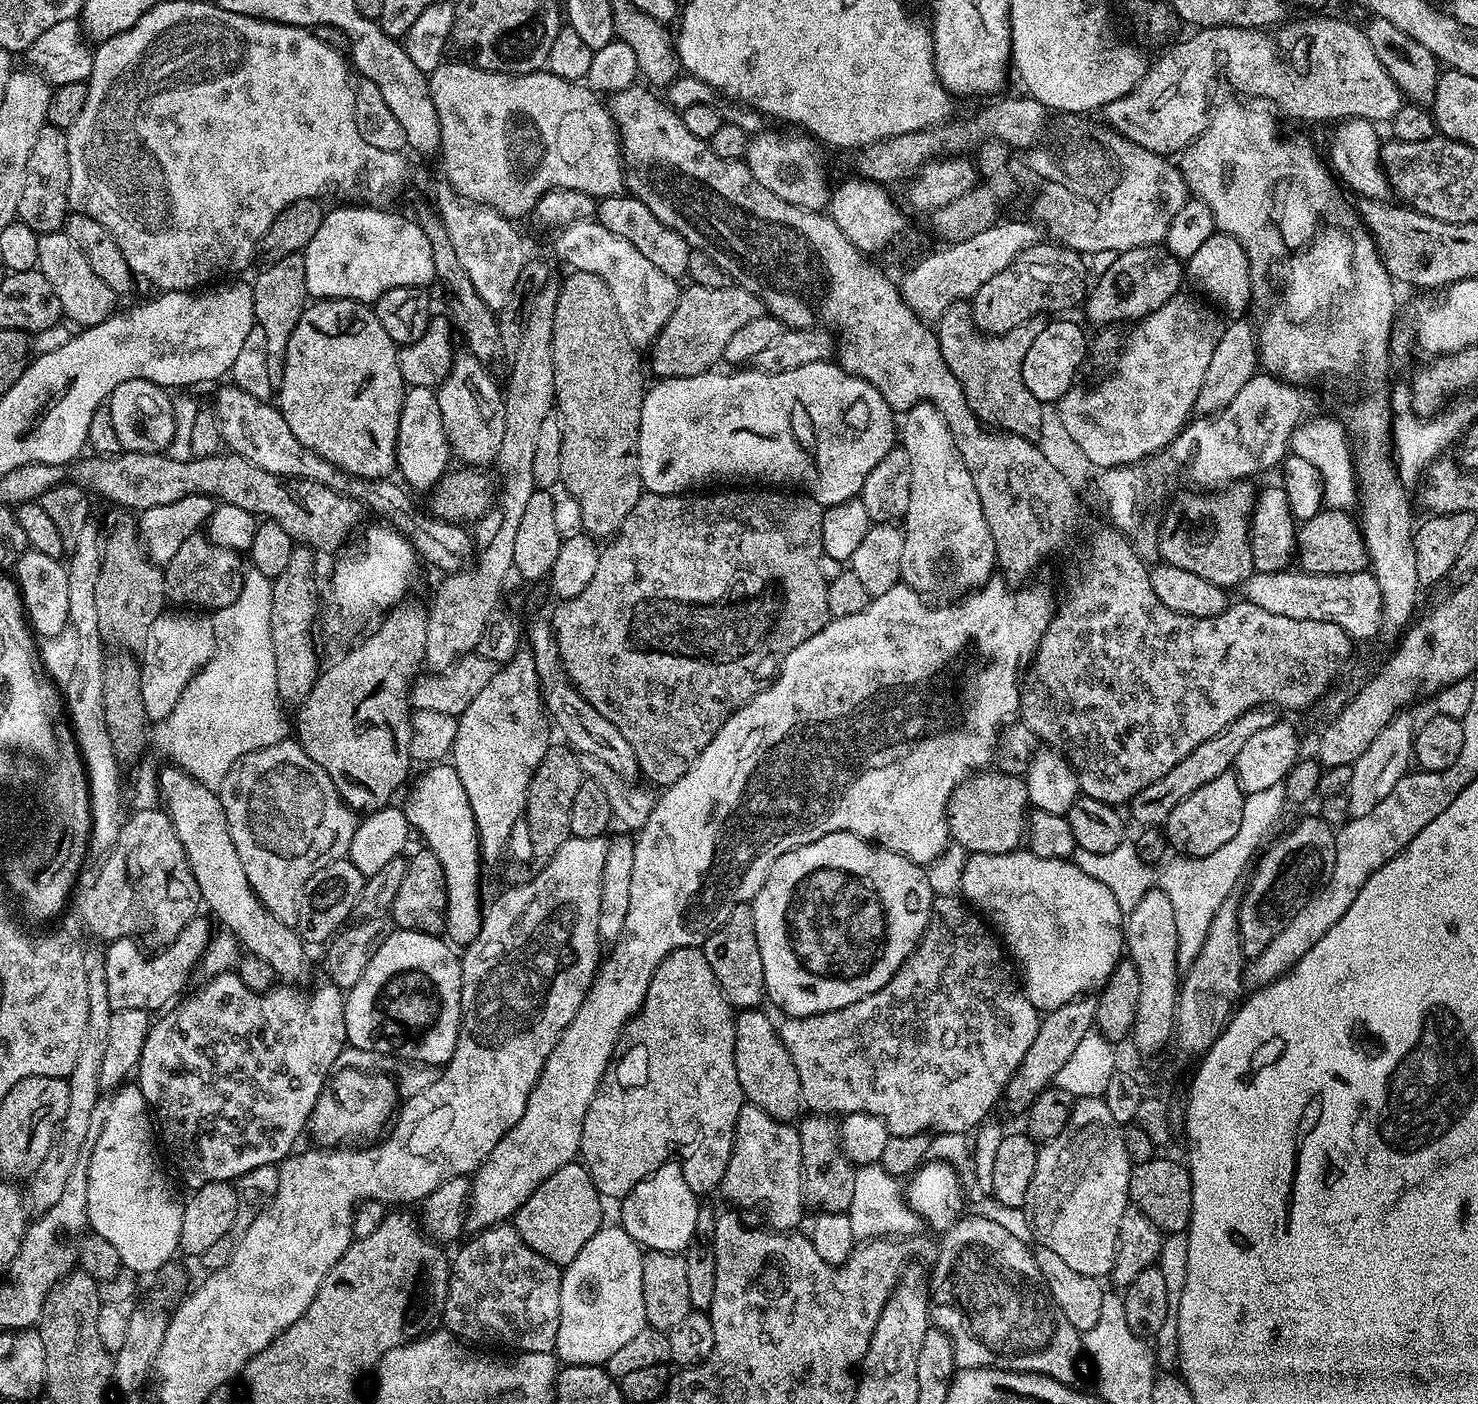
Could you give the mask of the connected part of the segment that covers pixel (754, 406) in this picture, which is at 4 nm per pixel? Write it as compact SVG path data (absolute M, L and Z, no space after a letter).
M819 360L818 362L810 362L810 366L798 366L798 370L786 370L785 372L762 372L759 370L751 370L752 372L744 372L748 370L728 370L732 372L724 373L721 370L709 370L698 374L697 376L669 376L660 378L655 381L656 385L649 387L644 393L644 401L642 402L642 422L640 423L640 433L638 434L638 470L640 471L640 483L645 493L653 492L659 496L679 496L681 494L691 493L693 490L700 490L703 484L716 484L712 486L720 486L723 480L749 480L752 484L764 484L760 486L787 486L792 490L799 490L801 493L812 496L822 505L824 509L833 508L835 504L841 504L847 500L855 500L859 497L860 491L863 490L863 480L872 471L878 462L882 461L886 455L890 454L893 448L898 444L898 420L892 411L892 407L886 402L886 398L882 398L882 394L878 394L878 390L874 390L874 386L870 386L870 382L866 382L857 376L851 376L850 373L841 368L839 363L829 362L828 360Z

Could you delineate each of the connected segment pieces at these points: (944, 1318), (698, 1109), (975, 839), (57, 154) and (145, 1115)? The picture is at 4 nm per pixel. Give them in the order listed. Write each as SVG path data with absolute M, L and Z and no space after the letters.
M973 1214L961 1215L955 1224L950 1225L940 1240L940 1253L936 1256L936 1266L930 1270L930 1320L950 1338L954 1346L957 1369L965 1368L1001 1368L1007 1372L1037 1372L1039 1376L1049 1376L1063 1384L1072 1384L1076 1376L1076 1359L1082 1356L1082 1336L1070 1322L1066 1322L1066 1314L1054 1302L1048 1293L1048 1284L1038 1270L1033 1249L1027 1243L1018 1241L1005 1227L990 1221L988 1218Z
M703 947L674 950L654 970L640 1011L621 1032L612 1061L586 1110L586 1122L582 1122L579 1159L601 1197L623 1201L642 1178L673 1158L682 1165L692 1192L719 1189L734 1146L738 1110L746 1102L734 1066L735 1025L736 1012L722 994Z
M981 770L958 785L948 803L948 835L969 854L1006 854L1021 847L1030 811L1028 786L1003 770Z
M50 123L38 130L34 150L26 162L26 178L22 186L22 198L18 202L17 217L30 230L41 232L58 232L64 227L70 215L68 187L70 186L70 158L68 157L68 133Z
M125 1083L113 1096L116 1097L106 1106L102 1134L98 1134L98 1142L90 1154L88 1167L90 1187L86 1194L88 1228L95 1235L106 1238L106 1242L110 1242L114 1250L118 1250L118 1258L125 1269L135 1274L141 1272L156 1274L173 1259L172 1255L177 1255L185 1201L182 1196L180 1200L175 1186L168 1181L168 1176L164 1173L159 1158L156 1157L158 1144L154 1139L154 1120L139 1083Z

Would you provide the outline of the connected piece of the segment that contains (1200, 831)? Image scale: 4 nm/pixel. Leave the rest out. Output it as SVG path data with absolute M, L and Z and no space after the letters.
M1226 771L1214 782L1206 782L1206 786L1198 786L1190 798L1182 798L1174 810L1170 810L1170 818L1162 826L1167 843L1177 848L1177 853L1185 856L1205 856L1214 854L1214 850L1226 846L1234 834L1238 834L1238 826L1242 826L1242 806L1245 792L1231 771Z

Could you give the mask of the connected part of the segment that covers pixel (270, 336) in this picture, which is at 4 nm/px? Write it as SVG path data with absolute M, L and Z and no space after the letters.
M303 252L286 254L282 258L265 263L265 268L251 281L254 298L256 327L266 334L266 366L273 386L279 385L286 358L286 346L290 346L290 334L298 326L310 297L306 290L306 262Z

